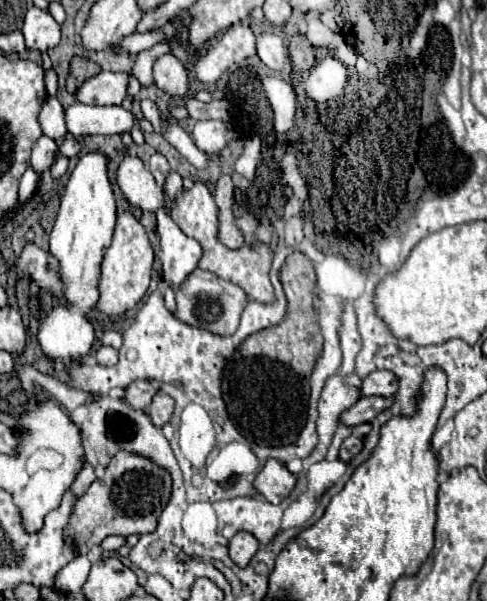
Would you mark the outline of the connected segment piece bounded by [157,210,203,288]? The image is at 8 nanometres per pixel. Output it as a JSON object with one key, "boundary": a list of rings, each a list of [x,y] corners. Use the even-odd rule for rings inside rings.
{"boundary":[[[163,210],[157,212],[157,234],[161,240],[159,260],[163,266],[163,276],[171,288],[179,288],[197,268],[203,254],[201,246],[195,238],[185,236]]]}

